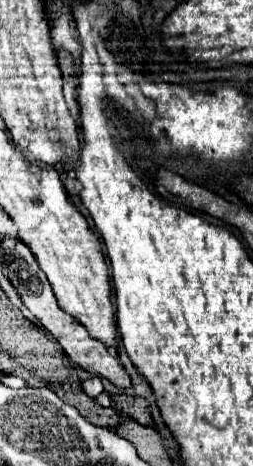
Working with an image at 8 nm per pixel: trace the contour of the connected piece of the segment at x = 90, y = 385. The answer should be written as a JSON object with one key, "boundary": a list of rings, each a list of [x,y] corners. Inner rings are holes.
{"boundary":[[[90,377],[90,379],[86,379],[86,381],[82,383],[82,391],[84,391],[88,397],[96,399],[96,397],[104,391],[104,387],[102,387],[102,379],[100,379],[100,377]]]}

